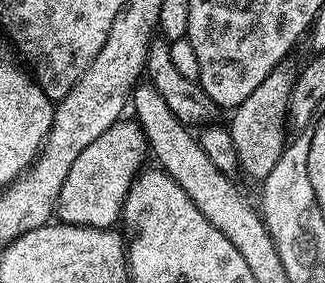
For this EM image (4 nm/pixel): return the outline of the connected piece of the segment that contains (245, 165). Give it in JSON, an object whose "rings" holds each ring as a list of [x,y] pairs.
{"rings":[[[279,68],[264,76],[263,82],[256,87],[256,92],[252,92],[248,100],[233,107],[231,114],[234,115],[228,121],[232,144],[238,153],[238,170],[255,180],[264,179],[272,172],[288,141],[288,100],[292,96],[296,74],[293,69],[286,69]]]}

